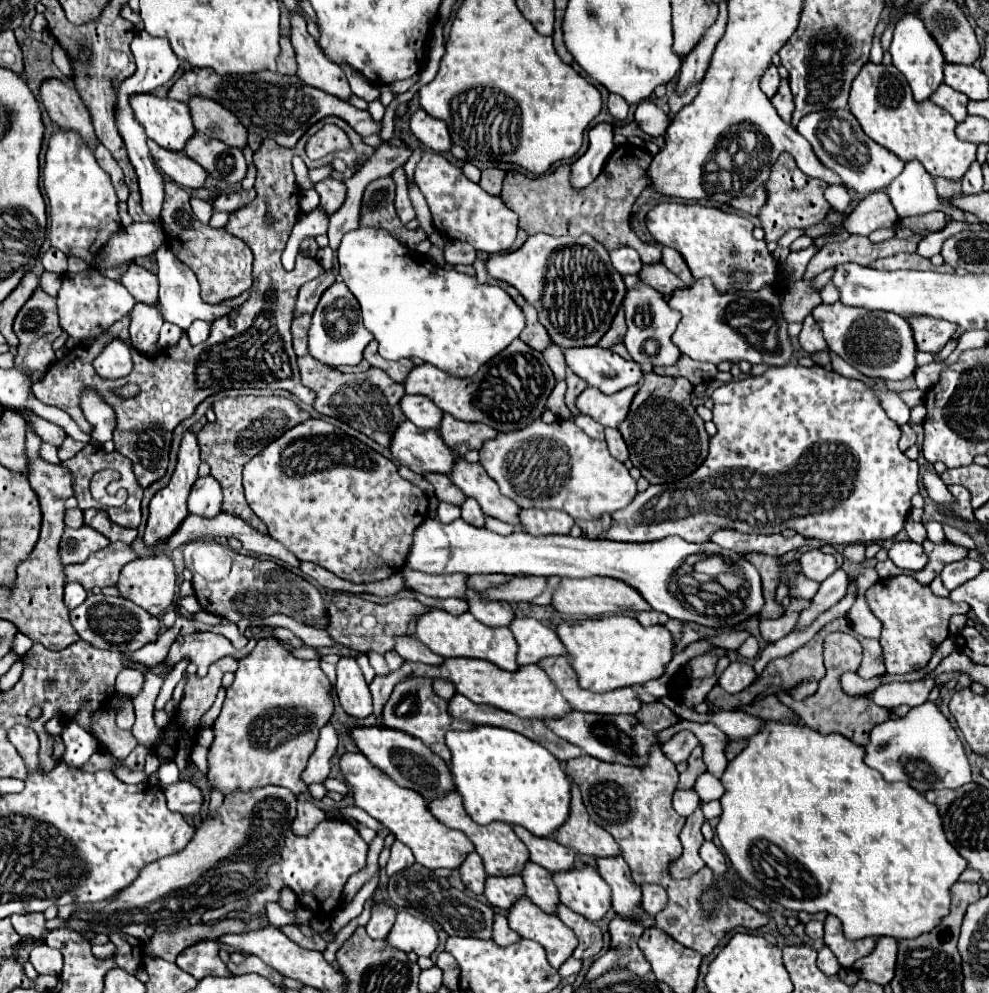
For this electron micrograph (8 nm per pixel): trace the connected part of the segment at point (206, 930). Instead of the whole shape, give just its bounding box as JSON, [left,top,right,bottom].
[145,919,245,963]

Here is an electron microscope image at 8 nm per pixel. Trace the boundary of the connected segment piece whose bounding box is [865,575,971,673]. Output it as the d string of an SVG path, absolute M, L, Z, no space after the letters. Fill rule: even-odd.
M909 575L877 581L877 585L867 589L865 601L871 613L883 625L879 643L883 649L883 663L887 667L887 673L905 673L925 667L933 655L933 643L947 639L947 625L951 615L971 611L967 603L953 603L949 597L935 597L929 587L919 585Z

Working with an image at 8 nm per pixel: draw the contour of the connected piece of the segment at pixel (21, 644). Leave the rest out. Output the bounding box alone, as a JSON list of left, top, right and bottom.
[13,633,33,655]

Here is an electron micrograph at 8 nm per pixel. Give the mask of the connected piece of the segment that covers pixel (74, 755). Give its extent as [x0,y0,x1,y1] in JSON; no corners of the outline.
[61,719,99,769]

